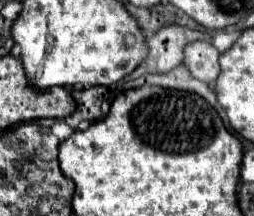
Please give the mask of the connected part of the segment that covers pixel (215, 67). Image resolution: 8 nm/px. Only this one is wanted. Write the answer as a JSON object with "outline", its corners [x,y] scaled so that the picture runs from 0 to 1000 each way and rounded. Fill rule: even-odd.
{"outline":[[[760,194],[728,222],[728,306],[752,324],[752,343],[791,380],[839,380],[870,315],[862,315],[862,259],[870,241],[823,204],[823,194]]]}

